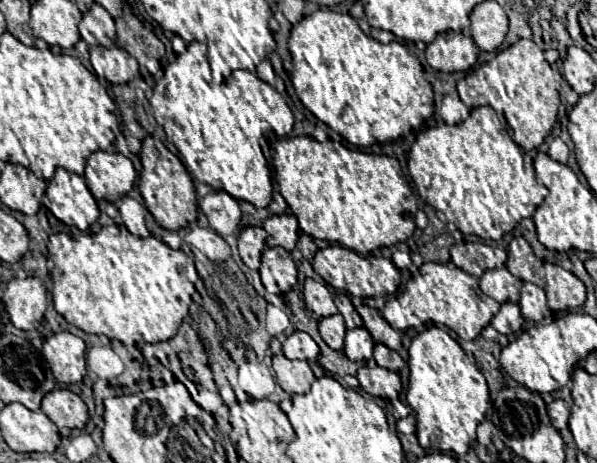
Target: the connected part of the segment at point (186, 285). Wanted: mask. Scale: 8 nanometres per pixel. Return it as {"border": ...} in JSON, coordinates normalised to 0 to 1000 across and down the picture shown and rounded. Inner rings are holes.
{"border":[[[183,486],[166,503],[89,503],[79,538],[82,555],[92,564],[85,585],[92,672],[142,719],[179,724],[183,732],[199,732],[213,749],[229,745],[228,724],[236,724],[246,741],[286,732],[313,680],[320,639],[328,631],[325,613],[312,598],[332,596],[322,555],[303,538],[286,538],[256,508],[226,512],[206,486]]]}

